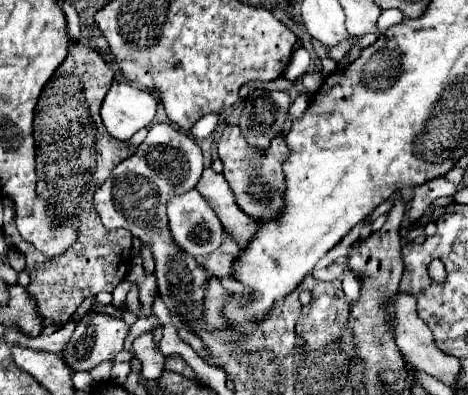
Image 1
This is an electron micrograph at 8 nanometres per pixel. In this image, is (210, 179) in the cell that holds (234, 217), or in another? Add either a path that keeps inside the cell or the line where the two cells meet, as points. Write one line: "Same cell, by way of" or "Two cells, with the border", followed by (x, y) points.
Same cell, by way of (232, 215)

